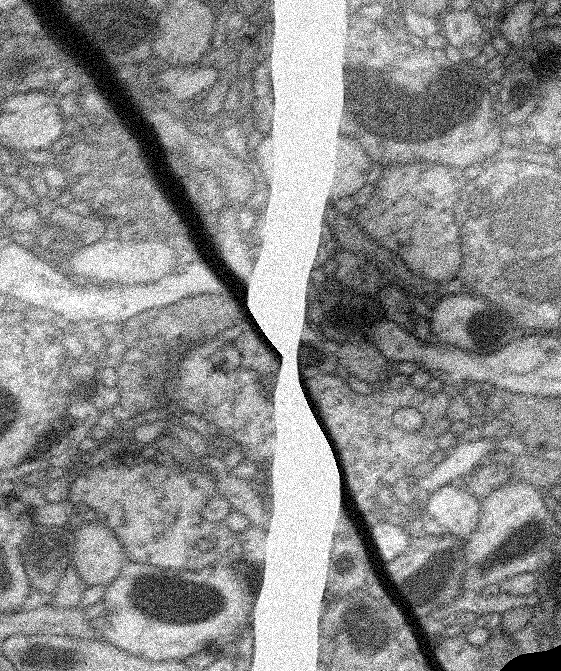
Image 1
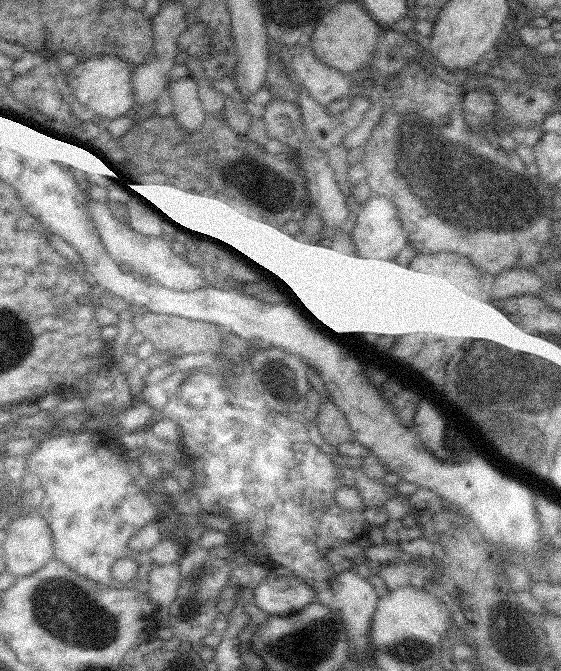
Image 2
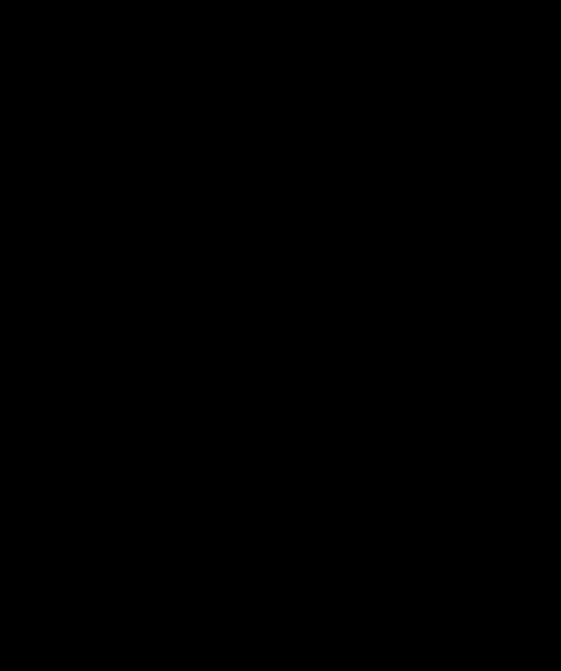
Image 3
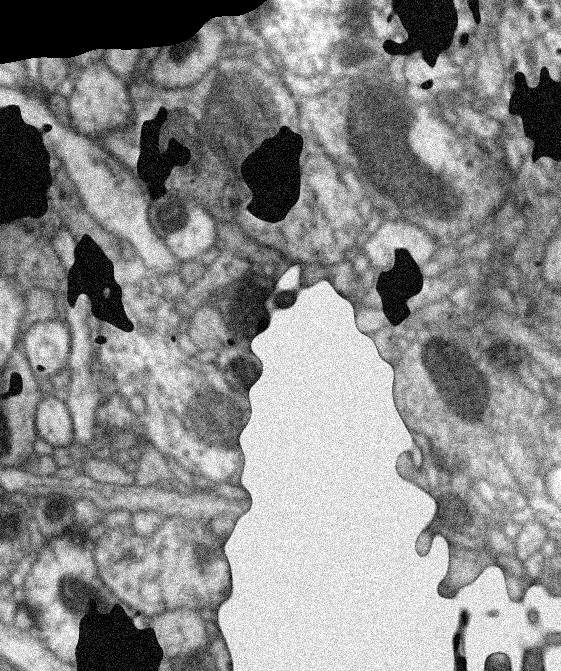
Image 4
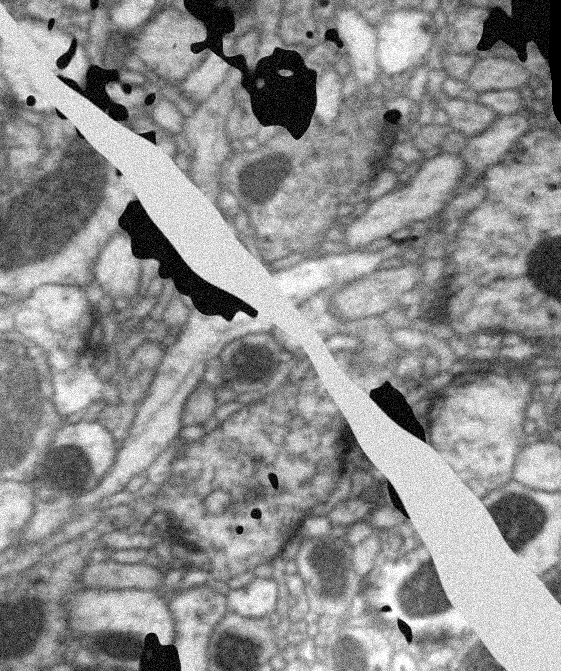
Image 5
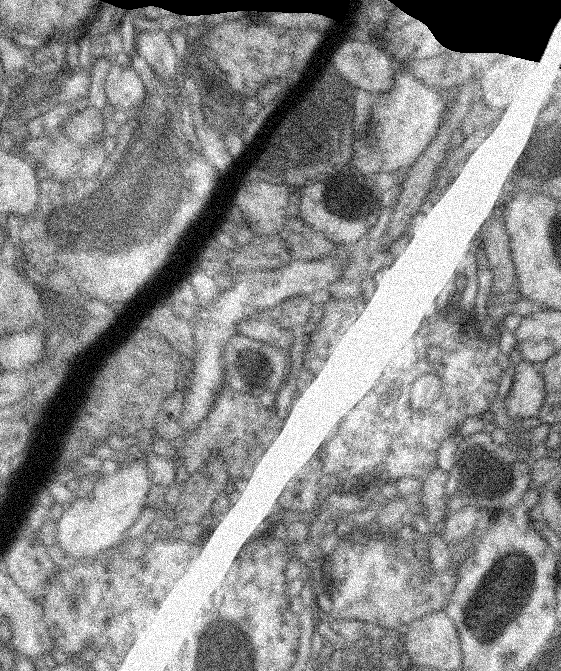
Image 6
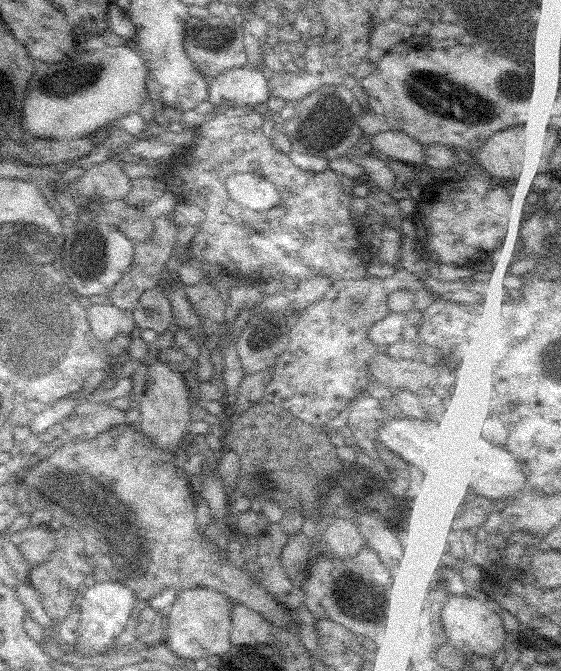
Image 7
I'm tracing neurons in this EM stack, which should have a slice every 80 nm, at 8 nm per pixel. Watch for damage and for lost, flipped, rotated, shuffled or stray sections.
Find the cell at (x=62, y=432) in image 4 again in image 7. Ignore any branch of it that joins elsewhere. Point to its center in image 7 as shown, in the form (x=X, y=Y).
(x=247, y=87)

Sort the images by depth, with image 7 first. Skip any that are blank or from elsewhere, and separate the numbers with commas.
7, 6, 5, 2, 1, 4

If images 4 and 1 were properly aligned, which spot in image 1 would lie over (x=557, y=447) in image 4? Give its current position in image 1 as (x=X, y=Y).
(x=83, y=111)

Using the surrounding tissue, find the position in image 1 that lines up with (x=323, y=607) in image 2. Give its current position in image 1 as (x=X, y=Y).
(x=432, y=542)

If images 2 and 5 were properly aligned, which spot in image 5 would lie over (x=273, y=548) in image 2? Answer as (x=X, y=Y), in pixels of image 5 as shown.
(x=265, y=541)

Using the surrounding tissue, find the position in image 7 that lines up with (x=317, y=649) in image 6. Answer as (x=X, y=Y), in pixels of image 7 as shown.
(x=547, y=267)

